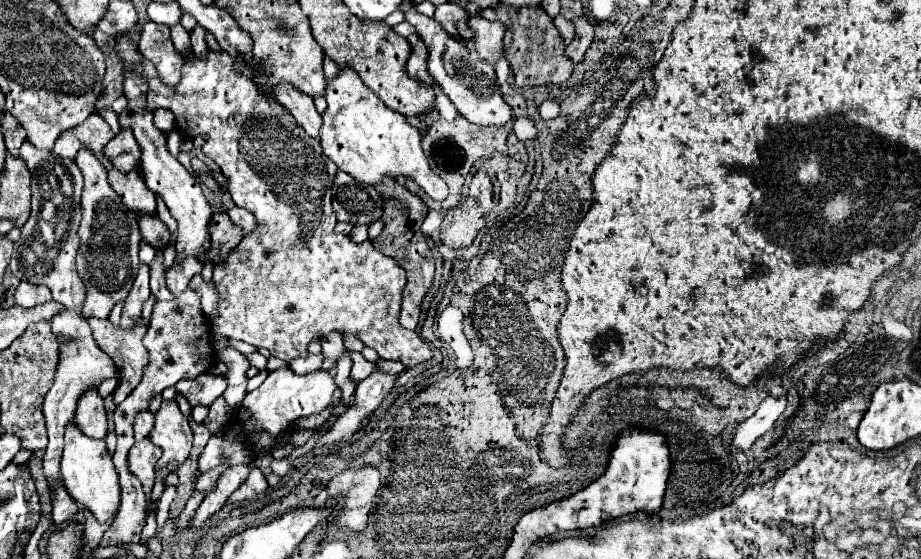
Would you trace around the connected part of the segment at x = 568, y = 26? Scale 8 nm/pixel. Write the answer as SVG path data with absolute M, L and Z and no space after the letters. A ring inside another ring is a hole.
M559 14L559 16L553 20L553 24L555 24L555 28L559 30L559 36L563 38L563 44L565 44L565 46L571 44L573 38L575 38L575 26L573 26L573 22L565 20L565 18Z

